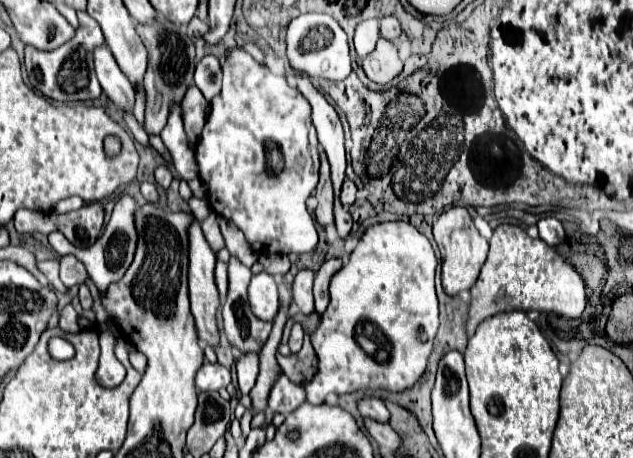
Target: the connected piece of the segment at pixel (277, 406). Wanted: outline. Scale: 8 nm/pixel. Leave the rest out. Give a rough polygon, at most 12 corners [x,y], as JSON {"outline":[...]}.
{"outline":[[286,375],[272,385],[266,421],[288,415],[306,401],[306,391]]}

